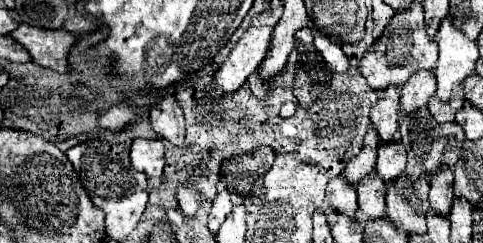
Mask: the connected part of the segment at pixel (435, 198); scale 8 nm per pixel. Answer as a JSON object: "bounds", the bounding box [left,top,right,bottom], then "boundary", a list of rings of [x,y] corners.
{"bounds":[430,169,454,217],"boundary":[[[440,169],[436,177],[430,177],[430,205],[446,217],[450,213],[450,205],[454,201],[454,189],[452,189],[454,173],[452,169]]]}

